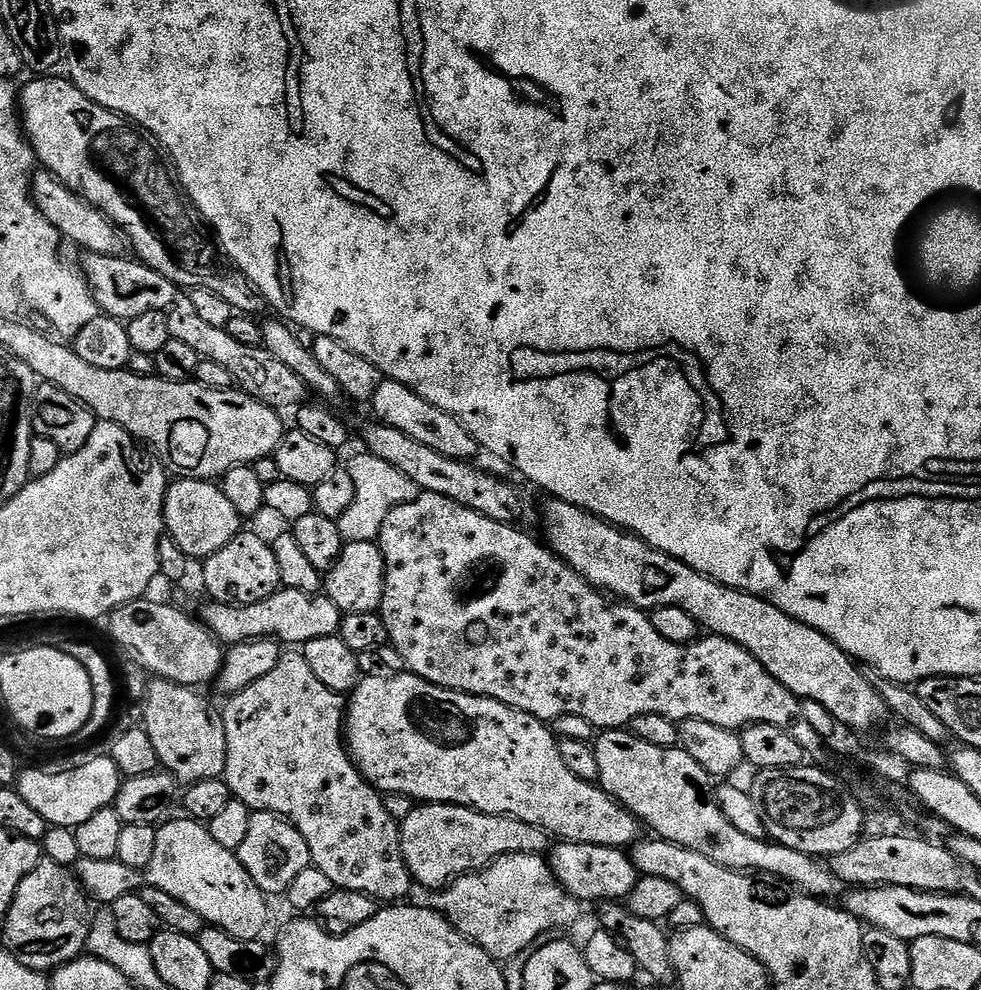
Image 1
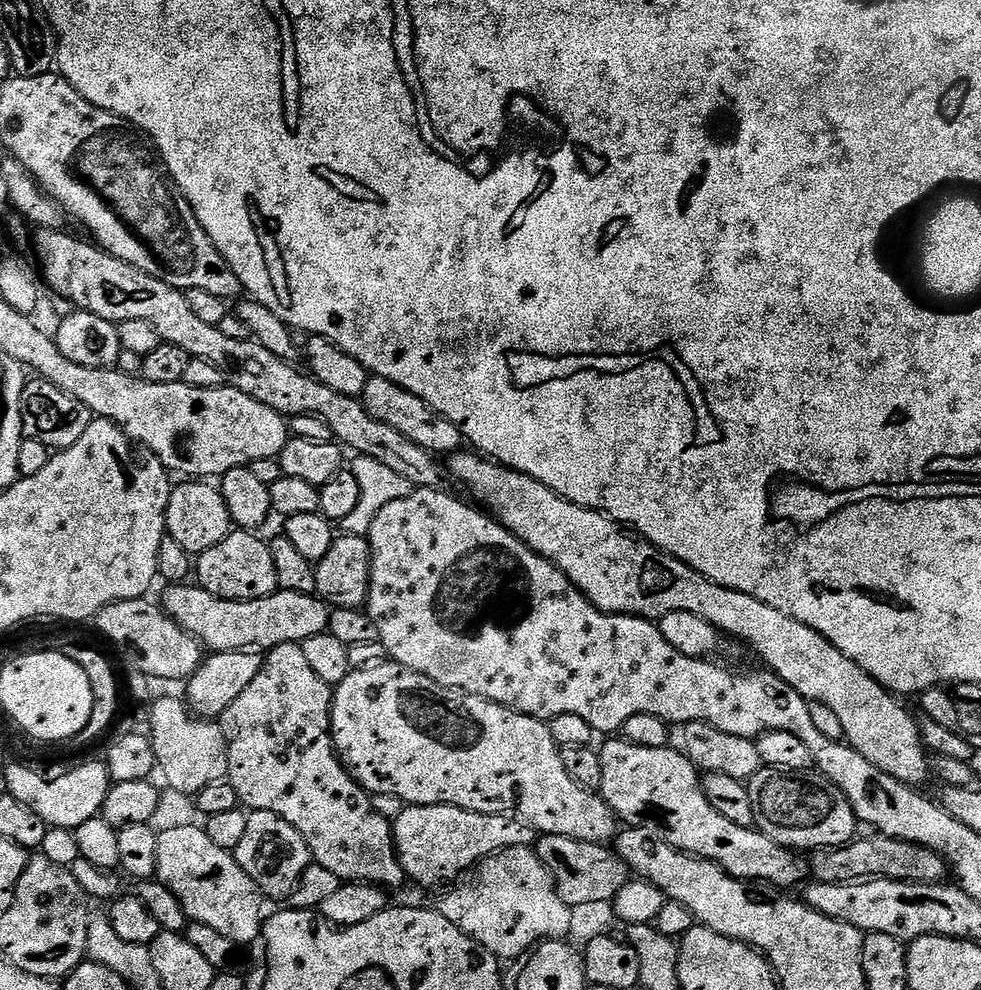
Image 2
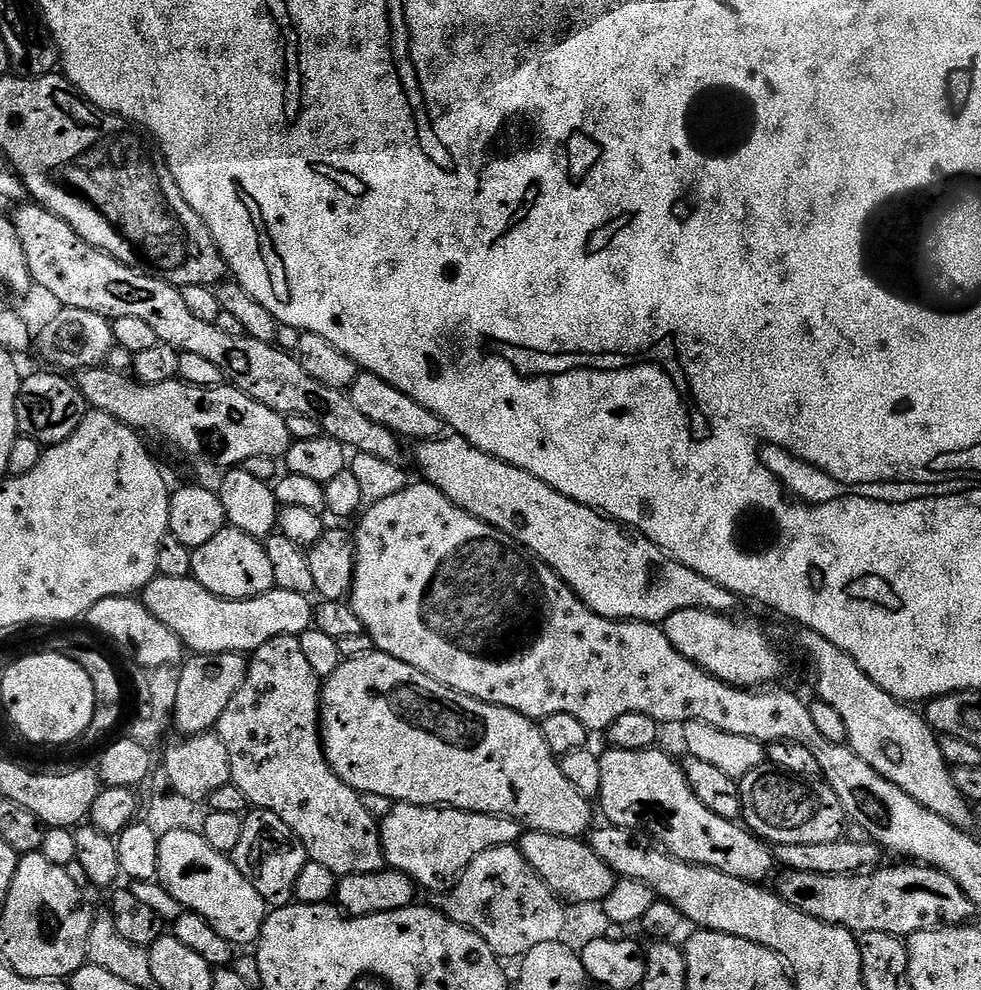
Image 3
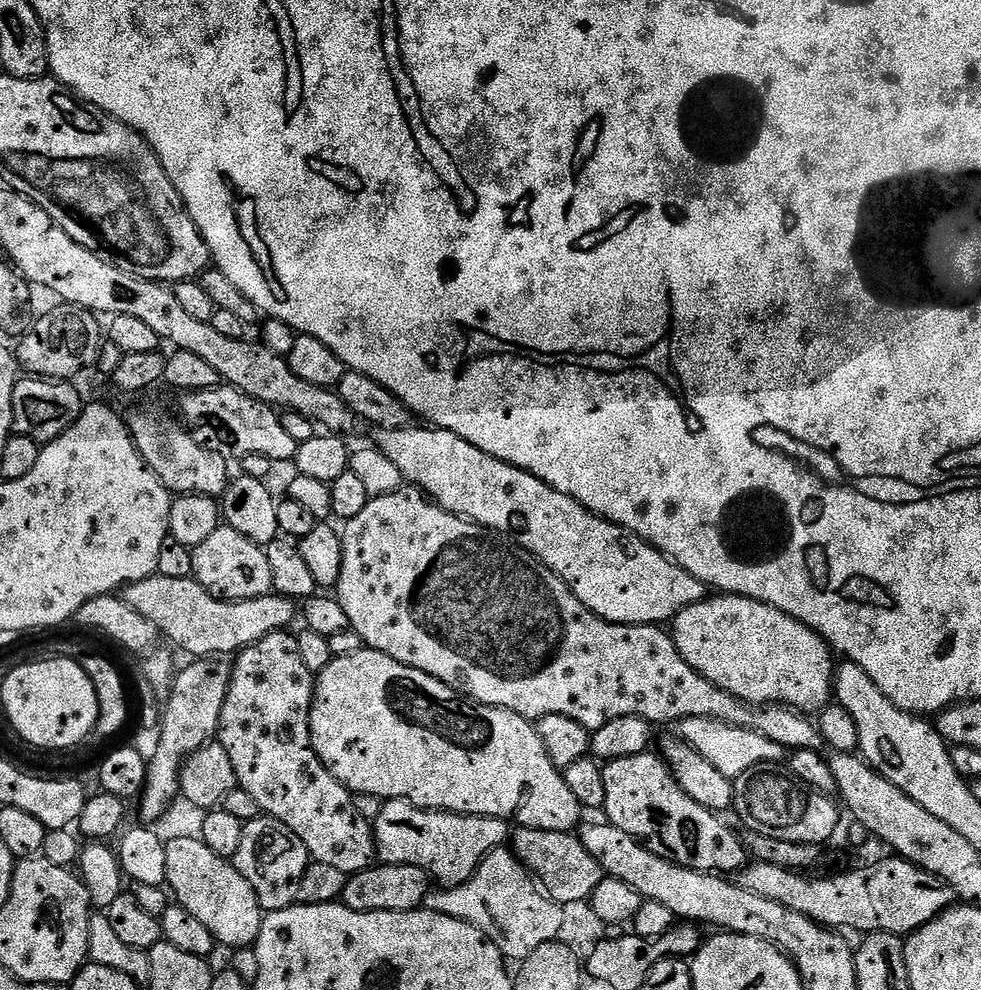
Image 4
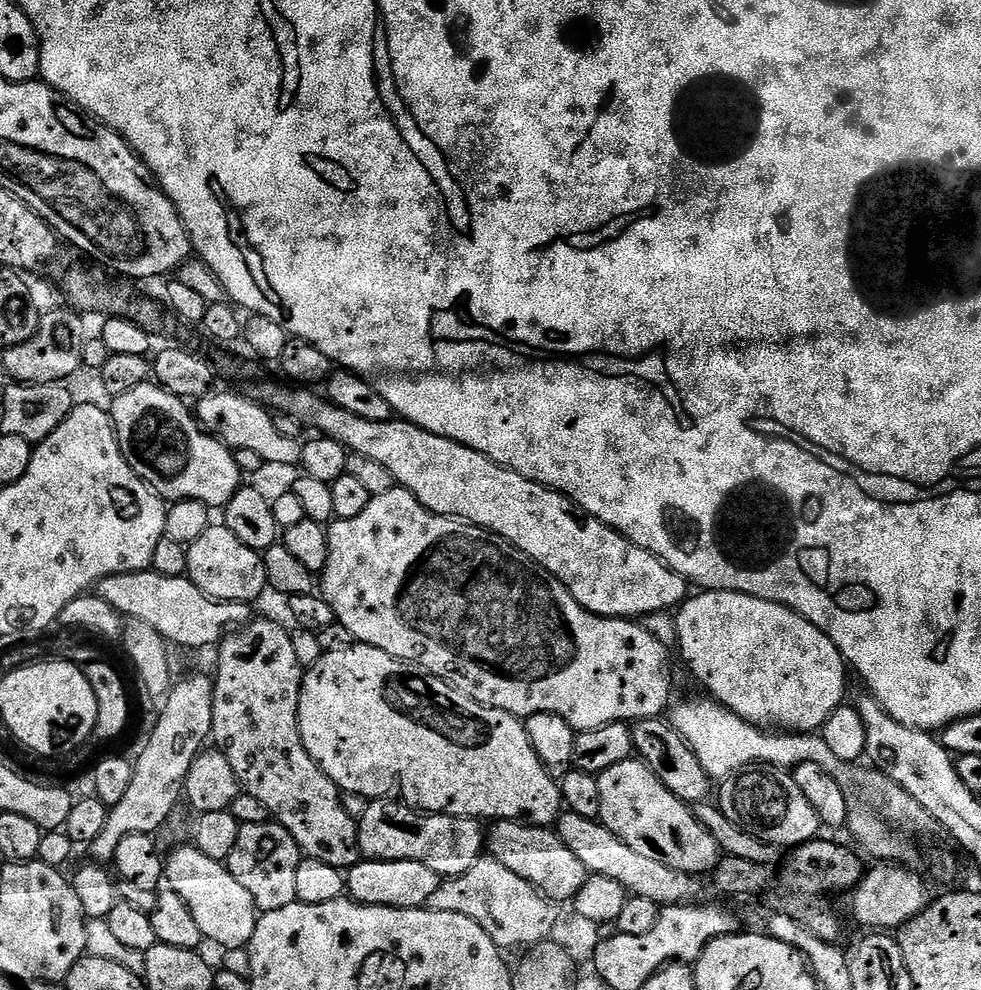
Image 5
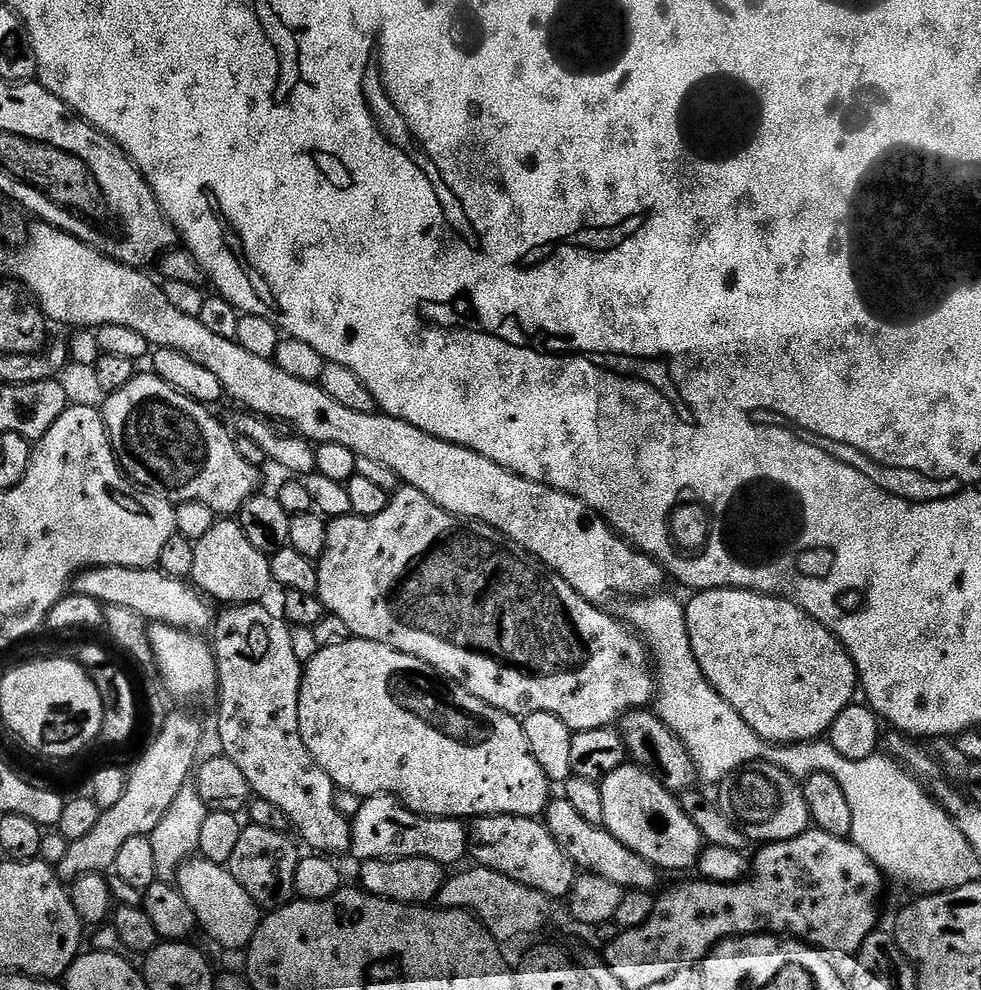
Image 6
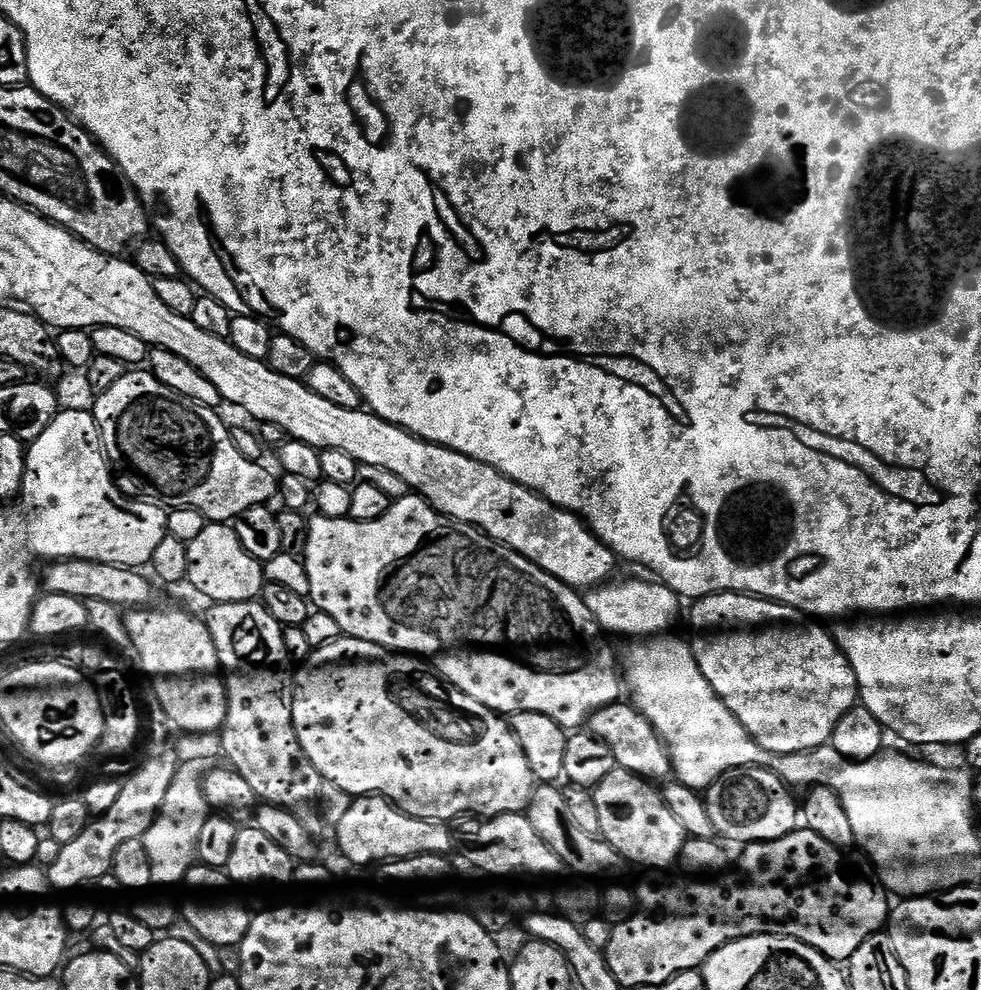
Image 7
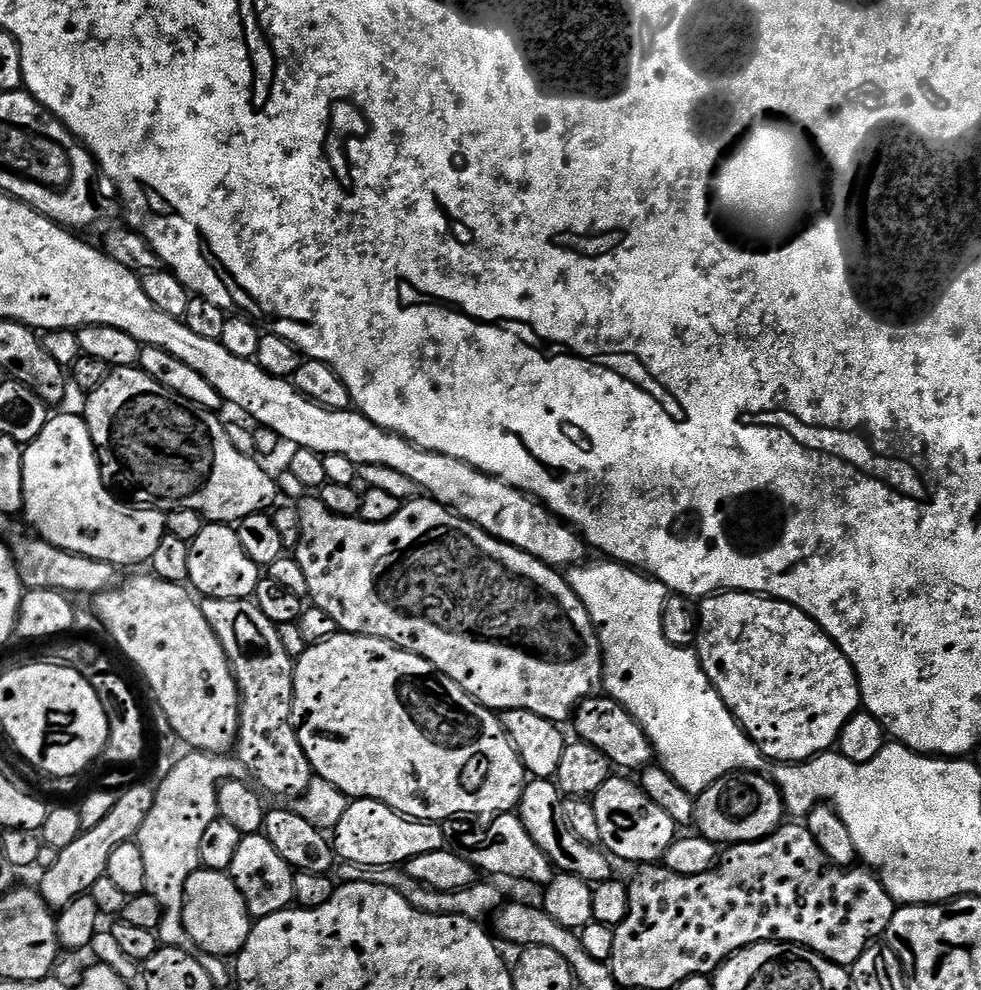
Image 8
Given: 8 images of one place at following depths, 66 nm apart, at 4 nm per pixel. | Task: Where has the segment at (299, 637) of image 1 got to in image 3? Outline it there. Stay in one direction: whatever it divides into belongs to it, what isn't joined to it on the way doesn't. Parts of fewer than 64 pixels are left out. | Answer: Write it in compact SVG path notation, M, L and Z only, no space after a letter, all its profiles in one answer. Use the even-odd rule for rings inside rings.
M157 575L151 580L142 593L142 603L162 626L169 628L172 633L182 641L189 653L222 654L223 652L239 652L251 654L257 652L266 642L270 642L279 636L301 636L306 629L314 624L314 604L309 597L302 594L294 594L294 590L282 590L273 586L269 592L261 596L255 596L249 600L227 600L221 596L210 594L197 580L191 576L182 578L170 578Z

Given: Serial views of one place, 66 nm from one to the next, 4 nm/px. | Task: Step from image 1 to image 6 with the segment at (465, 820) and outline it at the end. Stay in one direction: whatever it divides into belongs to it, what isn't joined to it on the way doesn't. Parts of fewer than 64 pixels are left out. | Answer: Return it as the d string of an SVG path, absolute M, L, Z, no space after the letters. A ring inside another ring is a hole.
M370 796L364 800L362 810L351 817L352 851L357 861L405 860L406 858L430 858L434 862L451 866L463 856L469 855L468 828L456 818L419 816L404 807L394 796Z

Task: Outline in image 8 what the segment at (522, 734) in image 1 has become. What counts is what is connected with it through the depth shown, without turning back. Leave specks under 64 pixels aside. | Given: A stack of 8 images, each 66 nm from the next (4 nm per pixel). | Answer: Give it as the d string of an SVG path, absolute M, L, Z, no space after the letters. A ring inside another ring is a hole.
M337 631L336 636L328 636L317 644L309 643L304 653L295 661L292 677L294 690L292 691L292 718L296 723L298 742L310 762L313 773L319 779L330 782L330 786L338 786L350 798L358 800L381 800L386 806L412 820L431 820L443 822L457 818L491 818L502 812L519 809L520 799L524 794L526 773L524 764L512 745L511 738L506 734L503 719L491 708L482 706L454 678L442 674L426 658L413 652L402 650L382 638L373 636L359 636L349 632Z

